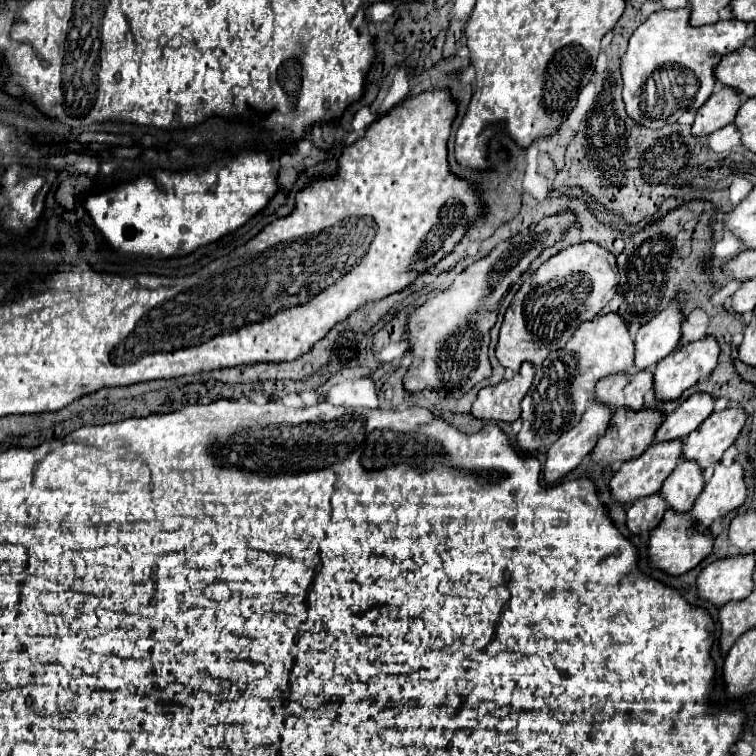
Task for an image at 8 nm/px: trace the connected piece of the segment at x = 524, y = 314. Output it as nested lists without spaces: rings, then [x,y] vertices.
[[[585,241],[559,251],[529,275],[515,293],[499,331],[499,363],[513,371],[519,371],[523,361],[541,365],[551,351],[563,349],[579,323],[599,315],[599,311],[615,297],[617,287],[617,261],[605,247]]]

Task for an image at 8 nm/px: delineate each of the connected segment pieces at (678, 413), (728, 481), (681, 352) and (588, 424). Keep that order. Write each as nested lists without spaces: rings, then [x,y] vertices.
[[[693,393],[671,415],[665,417],[663,425],[657,429],[655,441],[659,443],[687,437],[705,421],[707,415],[713,413],[713,407],[715,407],[715,397],[711,397],[709,393]]]
[[[733,461],[729,467],[717,463],[713,477],[705,483],[701,495],[693,505],[691,517],[699,523],[699,529],[707,529],[717,517],[741,507],[745,499],[747,485],[743,465],[737,461]]]
[[[711,335],[669,353],[655,367],[653,379],[657,399],[677,399],[685,389],[693,387],[701,377],[709,375],[717,367],[719,353],[719,343]]]
[[[593,401],[583,413],[581,421],[569,431],[565,431],[549,447],[545,471],[543,471],[547,483],[555,483],[561,477],[565,477],[595,449],[597,441],[603,437],[603,433],[609,427],[611,415],[613,409],[609,405],[601,405],[599,401]]]

